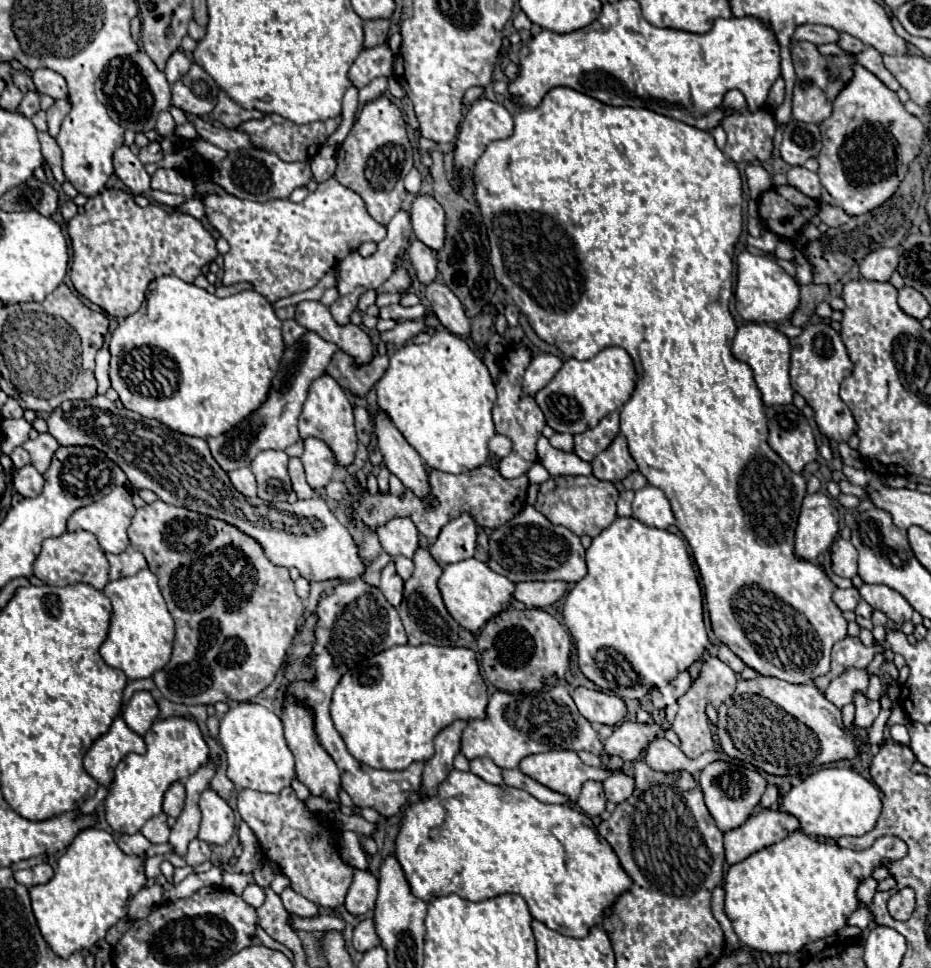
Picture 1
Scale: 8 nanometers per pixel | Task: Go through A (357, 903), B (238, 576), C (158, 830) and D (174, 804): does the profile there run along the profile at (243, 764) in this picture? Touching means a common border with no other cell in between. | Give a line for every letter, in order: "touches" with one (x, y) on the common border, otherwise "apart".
A: apart
B: touches (240, 701)
C: apart
D: apart

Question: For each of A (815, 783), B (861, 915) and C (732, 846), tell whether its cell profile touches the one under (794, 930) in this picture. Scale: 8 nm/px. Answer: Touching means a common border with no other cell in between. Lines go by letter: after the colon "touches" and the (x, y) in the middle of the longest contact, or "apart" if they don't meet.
A: touches (807, 833)
B: touches (851, 913)
C: touches (763, 847)

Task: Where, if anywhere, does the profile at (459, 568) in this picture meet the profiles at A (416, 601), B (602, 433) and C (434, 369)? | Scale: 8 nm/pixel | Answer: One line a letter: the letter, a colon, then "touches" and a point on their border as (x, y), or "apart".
A: touches (444, 602)
B: apart
C: apart

